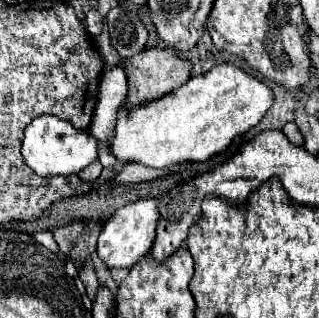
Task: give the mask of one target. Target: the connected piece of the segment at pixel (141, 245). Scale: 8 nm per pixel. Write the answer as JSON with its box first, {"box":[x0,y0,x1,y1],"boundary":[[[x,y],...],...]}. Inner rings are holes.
{"box":[98,197,158,267],"boundary":[[[158,197],[152,199],[140,199],[136,203],[128,203],[120,207],[102,227],[102,233],[98,237],[98,255],[100,259],[110,267],[132,267],[136,261],[140,261],[150,249],[156,235],[156,221],[158,221]]]}

